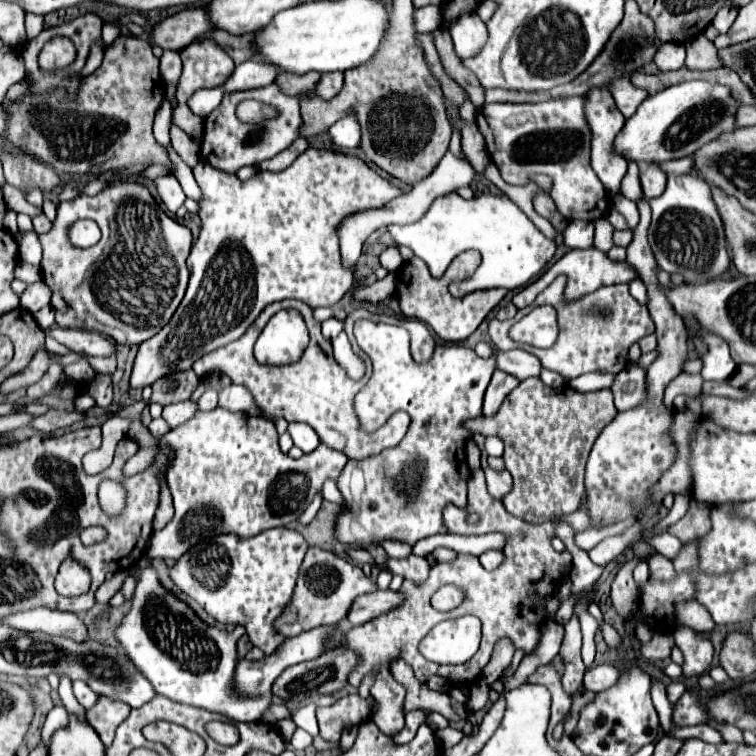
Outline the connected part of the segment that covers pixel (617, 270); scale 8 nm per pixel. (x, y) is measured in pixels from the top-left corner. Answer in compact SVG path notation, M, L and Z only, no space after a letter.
M591 247L591 249L571 249L569 253L565 253L557 263L553 263L537 281L529 283L527 287L523 287L521 291L517 291L513 295L513 303L521 309L521 307L527 307L531 305L531 301L557 277L557 275L565 275L567 277L567 285L565 288L565 301L571 302L576 299L585 297L585 293L593 293L605 285L615 285L615 283L631 283L633 279L641 279L637 277L637 269L633 269L627 261L619 263L619 261L611 261L607 257L607 253Z

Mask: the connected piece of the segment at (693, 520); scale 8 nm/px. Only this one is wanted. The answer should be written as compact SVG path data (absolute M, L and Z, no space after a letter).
M689 497L689 509L685 517L681 517L675 525L671 525L667 533L675 535L681 543L687 543L693 537L705 535L711 527L709 511L711 511L709 505L701 505L701 501L693 501L693 497Z

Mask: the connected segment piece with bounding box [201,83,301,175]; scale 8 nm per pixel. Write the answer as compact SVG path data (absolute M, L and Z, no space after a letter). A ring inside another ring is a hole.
M271 83L267 87L261 87L261 89L229 93L229 95L223 97L221 105L205 119L205 133L203 133L203 141L201 141L201 161L209 163L213 169L235 175L241 167L259 165L261 161L271 159L279 151L287 149L299 137L299 133L297 133L299 123L301 123L299 99L281 93L281 89L275 83ZM243 99L259 99L263 103L275 105L281 111L281 115L277 119L265 121L261 125L245 125L235 115L235 107Z

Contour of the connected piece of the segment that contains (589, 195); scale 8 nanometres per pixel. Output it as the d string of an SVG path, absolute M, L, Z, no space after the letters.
M569 97L569 99L555 99L555 101L545 101L545 103L493 103L493 105L483 105L477 111L475 123L479 131L485 137L487 151L501 171L501 177L511 183L511 185L527 185L531 183L529 177L533 175L547 175L551 177L553 185L549 191L549 197L555 201L559 213L565 219L587 219L595 221L599 217L605 217L609 211L609 193L601 185L599 177L591 169L589 161L589 149L591 149L591 131L583 115L583 97Z

